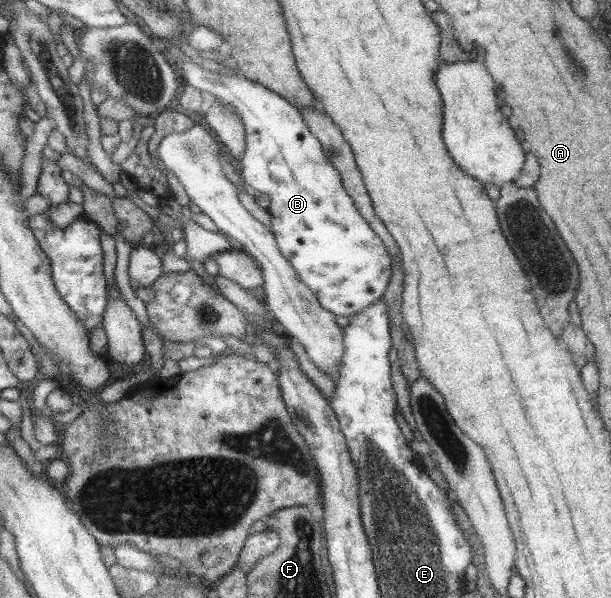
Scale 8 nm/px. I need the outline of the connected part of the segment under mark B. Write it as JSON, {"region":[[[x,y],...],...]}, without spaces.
{"region":[[[167,40],[157,41],[160,44],[161,48],[164,48],[171,58],[173,58],[173,64],[176,64],[177,68],[181,71],[183,83],[191,85],[191,88],[196,88],[201,92],[209,92],[213,94],[214,98],[218,98],[220,102],[225,104],[230,104],[236,114],[241,119],[244,135],[245,135],[245,150],[243,151],[239,168],[237,172],[246,187],[251,186],[255,191],[263,192],[269,198],[269,206],[267,211],[271,216],[271,233],[274,235],[274,240],[276,246],[278,247],[279,253],[281,253],[284,258],[291,264],[295,274],[303,285],[317,297],[319,304],[332,312],[335,316],[345,316],[345,318],[351,318],[355,316],[358,312],[361,312],[364,308],[371,306],[376,300],[382,298],[383,293],[386,289],[386,284],[389,283],[391,275],[391,261],[390,256],[387,253],[383,242],[375,235],[375,232],[369,228],[367,222],[357,213],[355,205],[353,205],[353,200],[347,193],[343,190],[341,179],[339,173],[333,168],[333,165],[322,155],[322,148],[319,144],[319,141],[316,140],[315,136],[308,131],[305,121],[300,117],[299,111],[295,106],[291,105],[290,102],[287,102],[282,96],[271,92],[271,89],[265,88],[262,84],[256,83],[252,80],[247,80],[247,78],[242,77],[239,74],[231,75],[230,77],[225,77],[223,75],[218,75],[213,71],[208,71],[201,69],[199,67],[198,59],[192,60],[188,56],[185,56],[182,53],[181,48],[176,48],[176,45],[170,43]]]}

